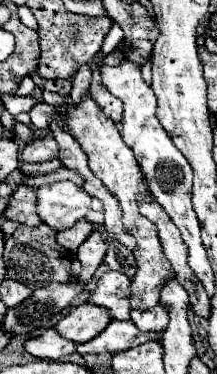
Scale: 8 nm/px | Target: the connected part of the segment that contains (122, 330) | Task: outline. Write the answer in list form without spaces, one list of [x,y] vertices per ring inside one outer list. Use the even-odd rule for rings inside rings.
[[[125,319],[125,321],[111,321],[101,335],[97,335],[95,339],[91,339],[89,343],[79,343],[77,345],[77,353],[79,355],[87,355],[87,353],[119,353],[119,351],[127,351],[133,349],[141,343],[147,341],[159,341],[161,333],[141,333],[139,329],[135,329],[133,321]]]

